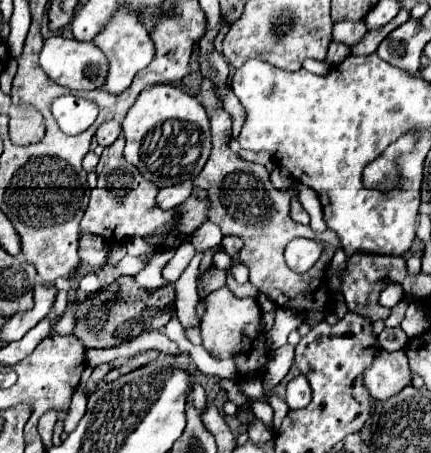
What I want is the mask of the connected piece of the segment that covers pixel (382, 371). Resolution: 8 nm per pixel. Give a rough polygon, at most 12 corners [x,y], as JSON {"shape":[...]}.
{"shape":[[380,350],[362,378],[380,402],[410,384],[406,354]]}

